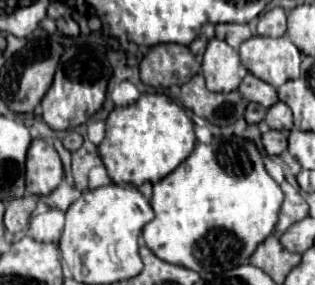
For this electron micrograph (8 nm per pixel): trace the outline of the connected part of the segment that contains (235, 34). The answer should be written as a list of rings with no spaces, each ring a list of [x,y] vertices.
[[[224,23],[224,25],[216,25],[216,37],[220,37],[222,41],[226,41],[230,47],[238,49],[242,41],[246,41],[246,39],[252,37],[252,33],[250,33],[248,25]]]

